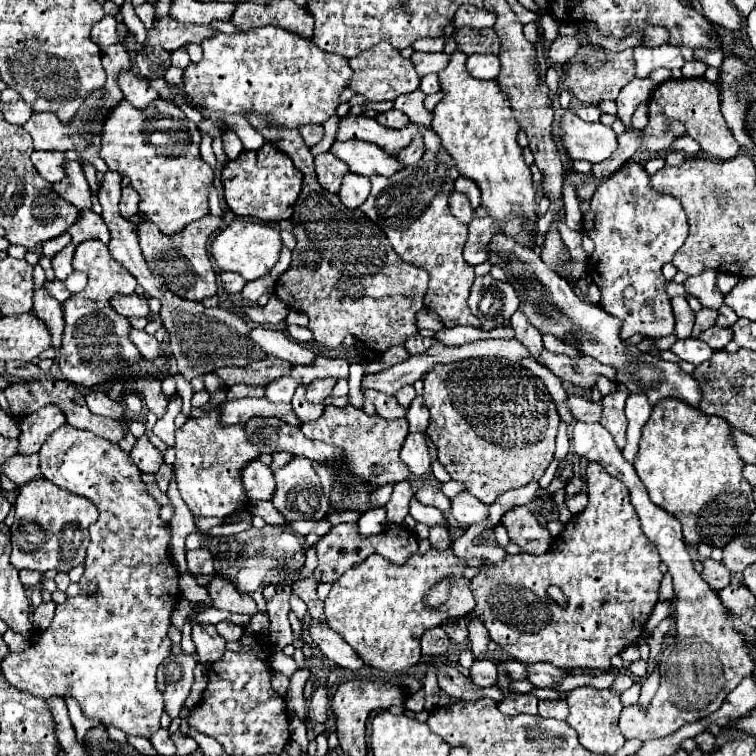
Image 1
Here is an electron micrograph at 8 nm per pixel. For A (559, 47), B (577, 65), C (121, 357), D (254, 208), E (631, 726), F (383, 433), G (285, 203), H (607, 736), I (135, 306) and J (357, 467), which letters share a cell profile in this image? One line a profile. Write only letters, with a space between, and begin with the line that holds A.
A
B
C
D G
E
F J
H
I

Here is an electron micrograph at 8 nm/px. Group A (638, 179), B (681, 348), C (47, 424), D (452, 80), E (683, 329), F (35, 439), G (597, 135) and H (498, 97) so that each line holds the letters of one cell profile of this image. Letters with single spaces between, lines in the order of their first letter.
A
B
C F
D H
E
G

